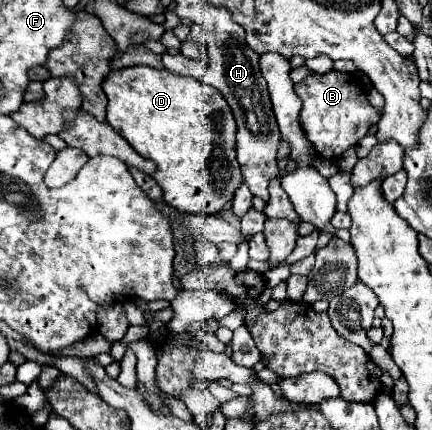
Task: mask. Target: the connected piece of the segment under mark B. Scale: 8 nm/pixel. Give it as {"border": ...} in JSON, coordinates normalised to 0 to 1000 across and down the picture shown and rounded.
{"border":[[[757,165],[757,170],[720,170],[697,193],[683,198],[688,221],[701,230],[697,253],[697,291],[715,314],[715,328],[729,337],[743,365],[762,374],[780,374],[813,337],[826,337],[836,319],[850,314],[859,291],[877,281],[873,253],[863,253],[850,235],[850,221],[831,207],[822,184],[808,170]]]}

